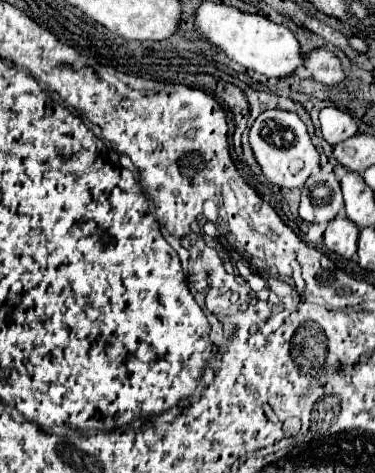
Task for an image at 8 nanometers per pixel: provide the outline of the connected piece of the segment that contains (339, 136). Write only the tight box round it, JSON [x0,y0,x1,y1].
[320,107,358,145]

